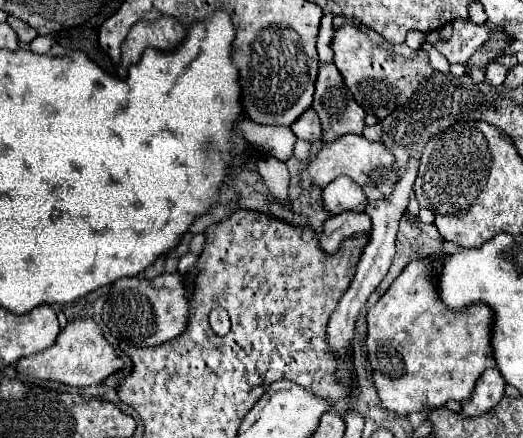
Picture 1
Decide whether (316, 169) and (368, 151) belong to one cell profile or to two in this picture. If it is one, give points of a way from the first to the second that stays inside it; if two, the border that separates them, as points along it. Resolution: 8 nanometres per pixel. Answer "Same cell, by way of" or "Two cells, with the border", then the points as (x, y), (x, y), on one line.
Same cell, by way of (341, 156)

